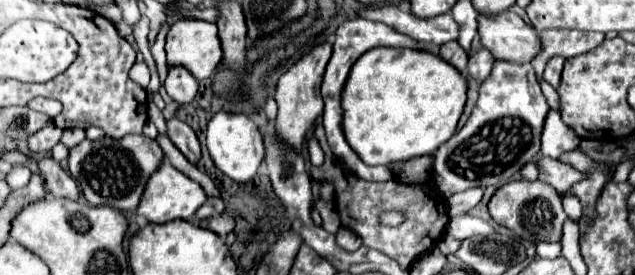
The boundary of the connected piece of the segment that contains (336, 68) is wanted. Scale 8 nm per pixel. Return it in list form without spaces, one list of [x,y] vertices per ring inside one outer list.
[[[354,19],[354,21],[346,21],[338,27],[336,31],[336,41],[334,41],[334,53],[332,53],[332,59],[326,67],[326,73],[324,73],[324,83],[322,83],[322,95],[324,95],[324,117],[322,117],[322,125],[326,129],[326,137],[328,137],[328,145],[332,149],[332,153],[336,155],[336,159],[348,169],[352,171],[354,175],[358,175],[360,179],[366,179],[366,181],[390,181],[392,175],[390,175],[390,169],[388,167],[368,167],[360,161],[360,157],[356,157],[356,153],[350,149],[350,145],[344,141],[344,135],[342,135],[342,129],[340,129],[340,121],[342,121],[342,109],[340,109],[340,93],[342,93],[342,87],[346,83],[346,77],[348,77],[348,71],[350,67],[358,61],[360,55],[364,55],[366,51],[374,49],[374,47],[408,47],[408,49],[426,49],[422,43],[414,41],[412,37],[396,31],[394,27],[386,25],[386,23],[378,23],[378,21],[368,21],[368,19]]]

